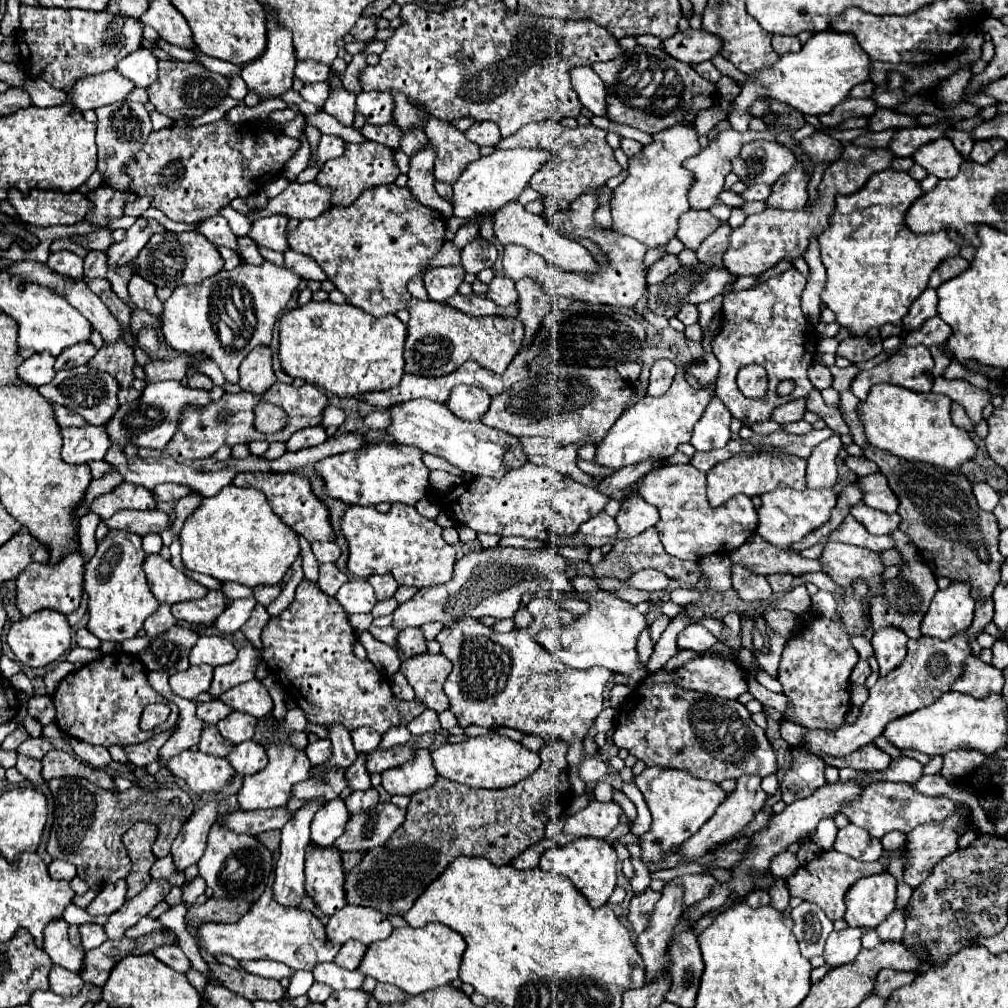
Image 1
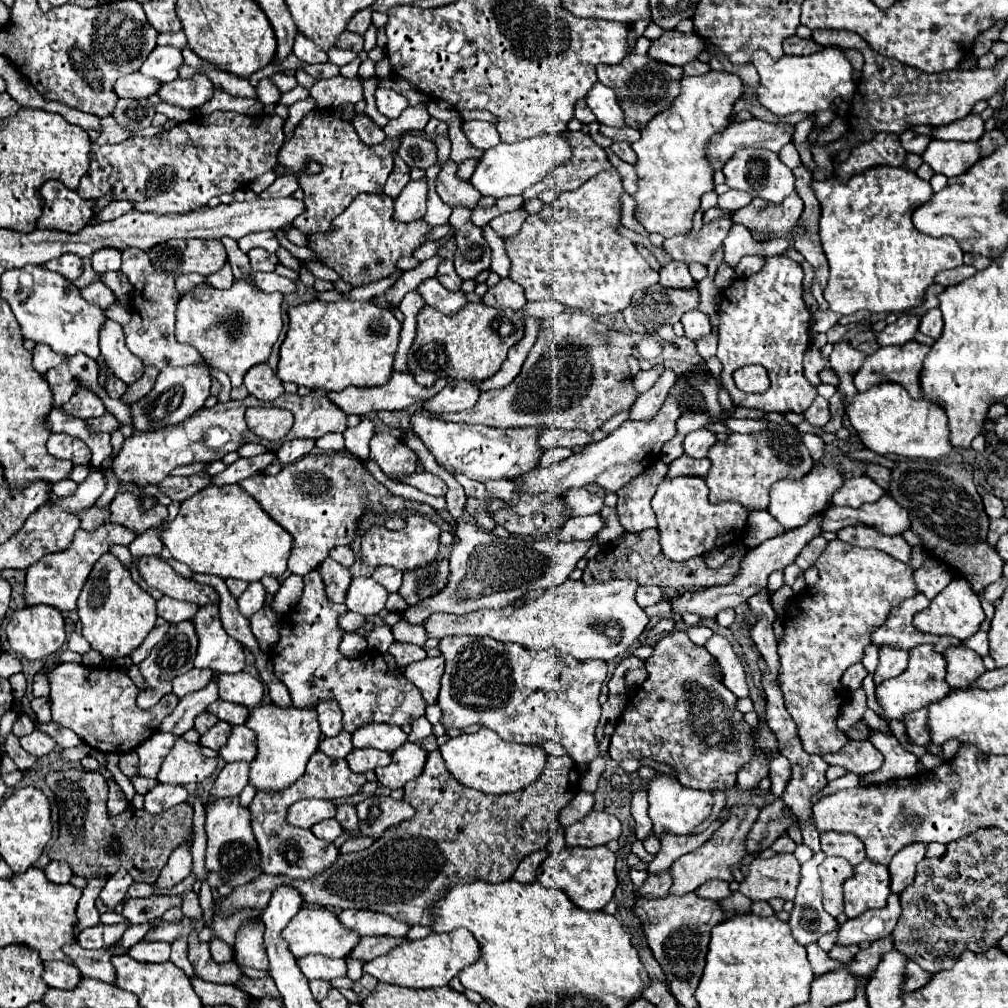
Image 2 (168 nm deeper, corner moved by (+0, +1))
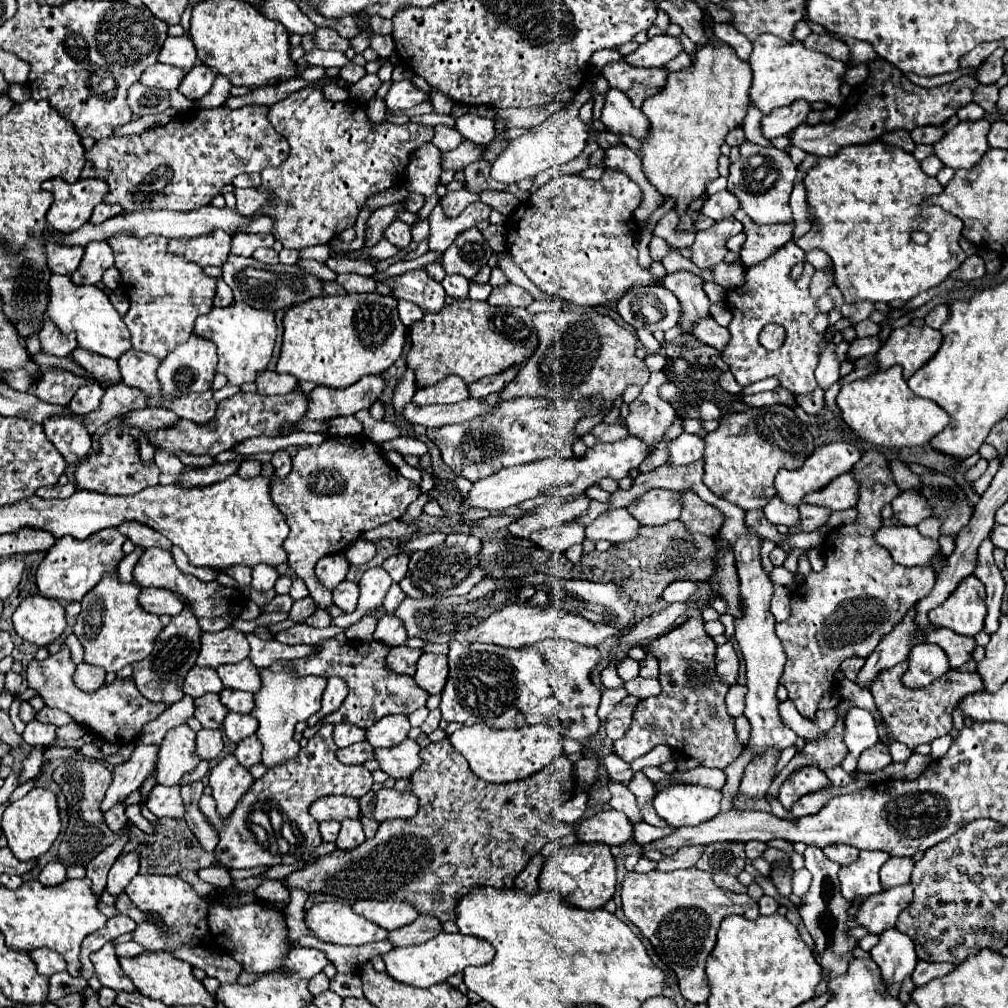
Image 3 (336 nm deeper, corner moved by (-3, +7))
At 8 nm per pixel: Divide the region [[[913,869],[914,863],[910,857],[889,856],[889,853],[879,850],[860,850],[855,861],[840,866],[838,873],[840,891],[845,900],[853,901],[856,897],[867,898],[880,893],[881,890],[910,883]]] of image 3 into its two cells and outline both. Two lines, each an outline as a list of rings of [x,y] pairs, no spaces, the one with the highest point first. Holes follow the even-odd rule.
[[[860,850],[855,861],[840,866],[838,878],[845,900],[853,901],[856,897],[867,898],[880,893],[882,887],[879,871],[887,860],[889,853],[885,851]]]
[[[889,856],[879,871],[882,890],[911,882],[914,863],[910,857]]]

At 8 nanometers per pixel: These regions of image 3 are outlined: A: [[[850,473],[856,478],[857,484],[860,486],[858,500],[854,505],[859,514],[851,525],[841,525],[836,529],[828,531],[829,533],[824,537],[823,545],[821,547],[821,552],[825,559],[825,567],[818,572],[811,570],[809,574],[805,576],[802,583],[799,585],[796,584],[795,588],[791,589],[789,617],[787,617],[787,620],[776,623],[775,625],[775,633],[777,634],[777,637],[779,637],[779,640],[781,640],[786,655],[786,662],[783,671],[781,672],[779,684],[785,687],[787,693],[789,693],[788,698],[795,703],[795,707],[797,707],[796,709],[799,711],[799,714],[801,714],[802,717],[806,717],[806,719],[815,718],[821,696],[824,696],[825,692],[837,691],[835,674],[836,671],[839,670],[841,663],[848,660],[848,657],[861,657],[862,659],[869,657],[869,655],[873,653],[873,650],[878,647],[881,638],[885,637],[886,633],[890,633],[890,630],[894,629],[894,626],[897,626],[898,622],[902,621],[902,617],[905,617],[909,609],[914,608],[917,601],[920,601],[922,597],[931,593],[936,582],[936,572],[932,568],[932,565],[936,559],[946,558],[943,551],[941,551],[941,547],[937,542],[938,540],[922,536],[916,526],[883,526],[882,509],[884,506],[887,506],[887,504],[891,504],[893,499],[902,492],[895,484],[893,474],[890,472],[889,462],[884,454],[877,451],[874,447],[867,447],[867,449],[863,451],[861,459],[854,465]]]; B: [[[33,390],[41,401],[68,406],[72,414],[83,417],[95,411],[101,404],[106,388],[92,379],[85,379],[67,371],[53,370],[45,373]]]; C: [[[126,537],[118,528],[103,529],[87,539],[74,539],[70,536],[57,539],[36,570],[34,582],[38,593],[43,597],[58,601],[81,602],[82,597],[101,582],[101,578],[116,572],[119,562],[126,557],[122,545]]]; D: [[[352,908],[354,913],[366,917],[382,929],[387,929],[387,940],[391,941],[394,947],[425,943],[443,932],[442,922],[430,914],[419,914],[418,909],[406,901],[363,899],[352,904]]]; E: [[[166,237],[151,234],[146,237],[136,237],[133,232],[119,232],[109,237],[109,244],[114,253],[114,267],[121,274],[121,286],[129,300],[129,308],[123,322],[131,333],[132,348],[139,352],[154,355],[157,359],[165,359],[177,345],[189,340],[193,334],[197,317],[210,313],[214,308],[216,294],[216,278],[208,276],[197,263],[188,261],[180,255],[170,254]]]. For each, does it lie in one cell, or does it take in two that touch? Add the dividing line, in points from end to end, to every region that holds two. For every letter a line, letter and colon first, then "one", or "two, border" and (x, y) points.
A: two, border (882, 525), (876, 531), (874, 538), (889, 552), (896, 562), (905, 566), (931, 566)
B: two, border (92, 382), (81, 385), (75, 391), (68, 405)
C: one
D: two, border (419, 915), (410, 923), (389, 931)
E: one

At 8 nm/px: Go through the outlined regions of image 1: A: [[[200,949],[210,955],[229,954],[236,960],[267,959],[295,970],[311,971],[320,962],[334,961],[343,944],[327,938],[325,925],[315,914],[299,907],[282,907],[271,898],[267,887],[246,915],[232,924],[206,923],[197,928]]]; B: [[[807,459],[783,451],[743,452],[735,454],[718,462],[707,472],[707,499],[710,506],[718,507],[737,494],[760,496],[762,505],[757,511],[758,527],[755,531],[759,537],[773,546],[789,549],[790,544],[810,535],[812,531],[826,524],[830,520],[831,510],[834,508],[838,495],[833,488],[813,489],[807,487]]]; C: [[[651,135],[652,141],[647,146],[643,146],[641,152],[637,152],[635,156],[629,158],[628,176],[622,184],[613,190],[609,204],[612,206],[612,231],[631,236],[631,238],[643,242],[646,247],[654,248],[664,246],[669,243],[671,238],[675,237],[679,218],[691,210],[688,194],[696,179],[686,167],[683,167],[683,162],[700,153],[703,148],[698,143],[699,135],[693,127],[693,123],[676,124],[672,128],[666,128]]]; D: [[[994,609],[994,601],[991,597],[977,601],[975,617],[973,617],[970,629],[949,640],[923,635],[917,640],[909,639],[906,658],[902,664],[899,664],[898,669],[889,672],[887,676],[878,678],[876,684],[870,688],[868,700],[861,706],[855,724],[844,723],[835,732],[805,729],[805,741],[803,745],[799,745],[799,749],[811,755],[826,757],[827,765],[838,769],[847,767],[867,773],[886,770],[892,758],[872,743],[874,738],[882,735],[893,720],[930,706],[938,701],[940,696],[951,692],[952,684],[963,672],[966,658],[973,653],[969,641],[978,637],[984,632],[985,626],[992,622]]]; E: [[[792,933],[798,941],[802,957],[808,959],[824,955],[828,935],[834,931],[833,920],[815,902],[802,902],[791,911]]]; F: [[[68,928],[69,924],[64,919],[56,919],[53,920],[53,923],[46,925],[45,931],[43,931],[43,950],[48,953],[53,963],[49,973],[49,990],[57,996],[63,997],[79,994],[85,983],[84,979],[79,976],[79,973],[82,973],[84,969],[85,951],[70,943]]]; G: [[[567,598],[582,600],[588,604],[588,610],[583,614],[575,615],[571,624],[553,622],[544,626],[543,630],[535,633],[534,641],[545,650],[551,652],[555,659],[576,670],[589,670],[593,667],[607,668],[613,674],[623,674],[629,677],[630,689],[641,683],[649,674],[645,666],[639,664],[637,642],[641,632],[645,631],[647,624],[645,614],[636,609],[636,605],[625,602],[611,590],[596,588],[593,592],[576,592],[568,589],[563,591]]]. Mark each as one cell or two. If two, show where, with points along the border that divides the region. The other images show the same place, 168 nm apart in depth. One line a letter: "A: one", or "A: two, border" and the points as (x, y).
A: one
B: two, border (807, 487), (802, 489), (780, 487), (763, 493), (760, 496)
C: one
D: two, border (871, 743), (858, 747), (847, 755), (826, 757)
E: one
F: two, border (53, 965), (62, 965), (78, 974)
G: one

